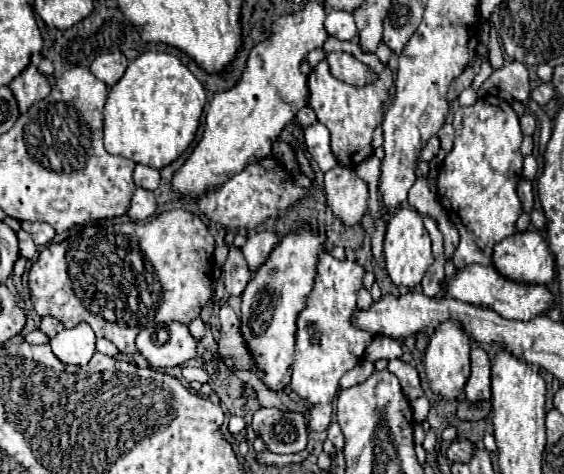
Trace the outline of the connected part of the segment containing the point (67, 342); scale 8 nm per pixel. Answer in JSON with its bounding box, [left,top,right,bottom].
[50,323,96,365]

